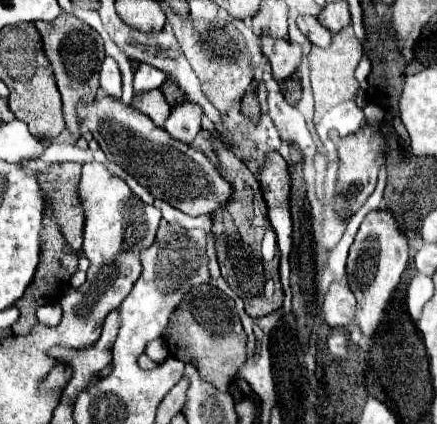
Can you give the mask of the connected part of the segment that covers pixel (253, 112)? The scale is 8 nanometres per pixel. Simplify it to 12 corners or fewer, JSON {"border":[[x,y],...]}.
{"border":[[255,84],[241,100],[243,116],[257,120],[261,116]]}

